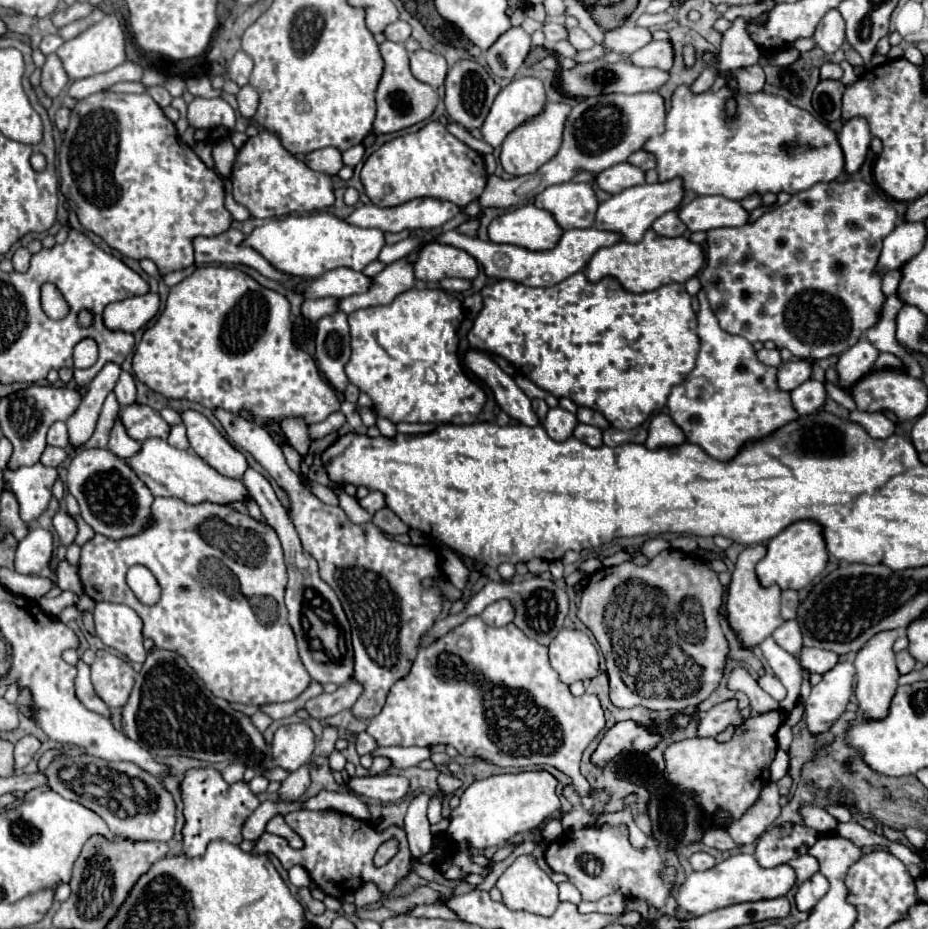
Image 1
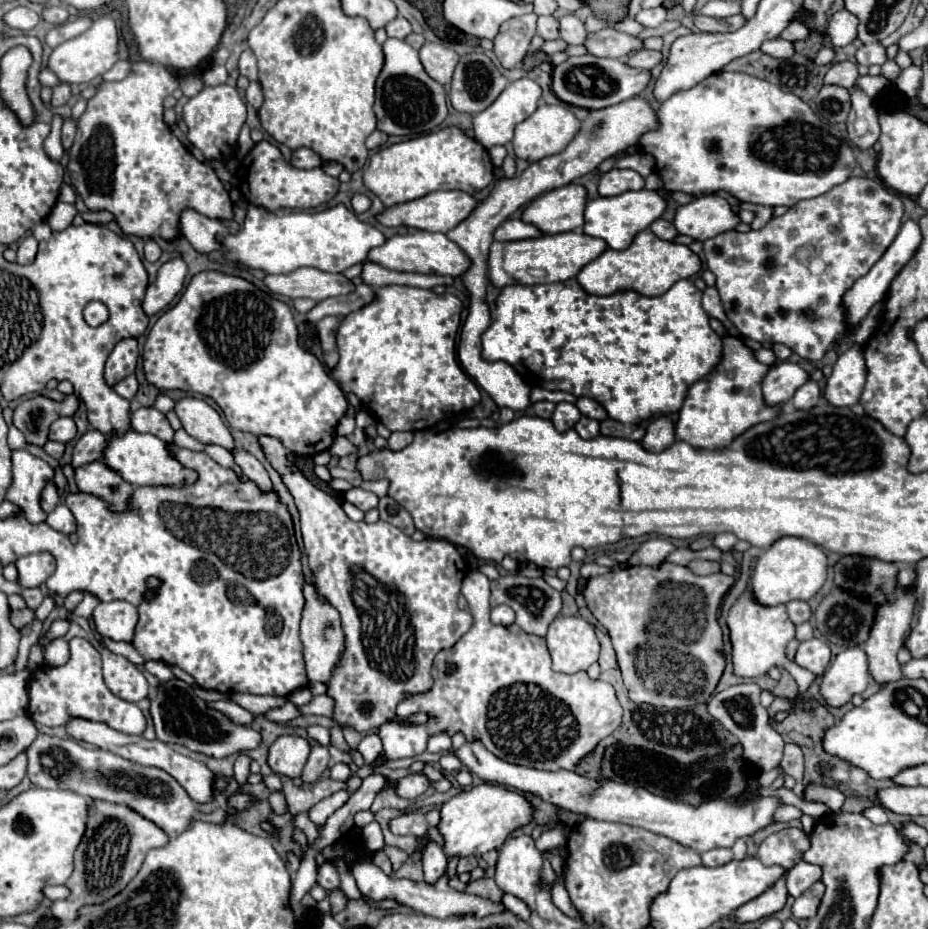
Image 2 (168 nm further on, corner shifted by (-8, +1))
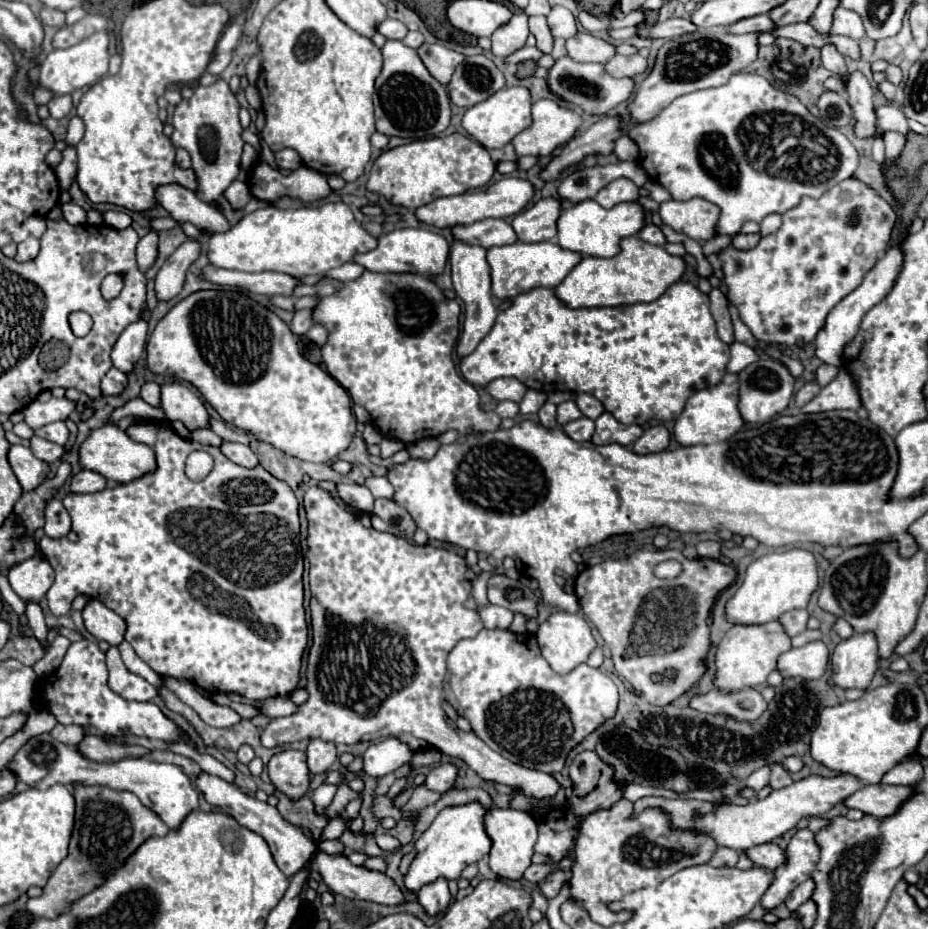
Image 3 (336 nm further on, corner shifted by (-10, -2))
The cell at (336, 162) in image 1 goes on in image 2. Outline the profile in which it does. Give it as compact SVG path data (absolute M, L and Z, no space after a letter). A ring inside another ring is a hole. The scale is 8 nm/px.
M297 148L295 152L293 152L293 158L291 158L291 164L295 166L295 168L317 168L317 166L321 166L323 162L321 162L321 158L313 152L313 150L309 150L309 148Z

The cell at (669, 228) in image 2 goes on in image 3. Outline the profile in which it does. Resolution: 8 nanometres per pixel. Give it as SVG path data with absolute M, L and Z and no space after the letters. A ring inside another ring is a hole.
M647 223L647 225L639 231L639 239L647 241L647 243L653 243L653 245L659 245L659 247L663 247L663 245L667 243L663 231L661 231L657 225L653 225L653 223Z

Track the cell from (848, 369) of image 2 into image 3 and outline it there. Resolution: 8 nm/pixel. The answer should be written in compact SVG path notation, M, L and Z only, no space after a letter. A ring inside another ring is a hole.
M839 367L837 377L821 389L821 393L811 399L803 411L805 413L821 413L821 411L833 411L833 409L853 409L857 411L861 407L859 401L859 389L855 385L855 379L851 373L847 373L845 367Z

